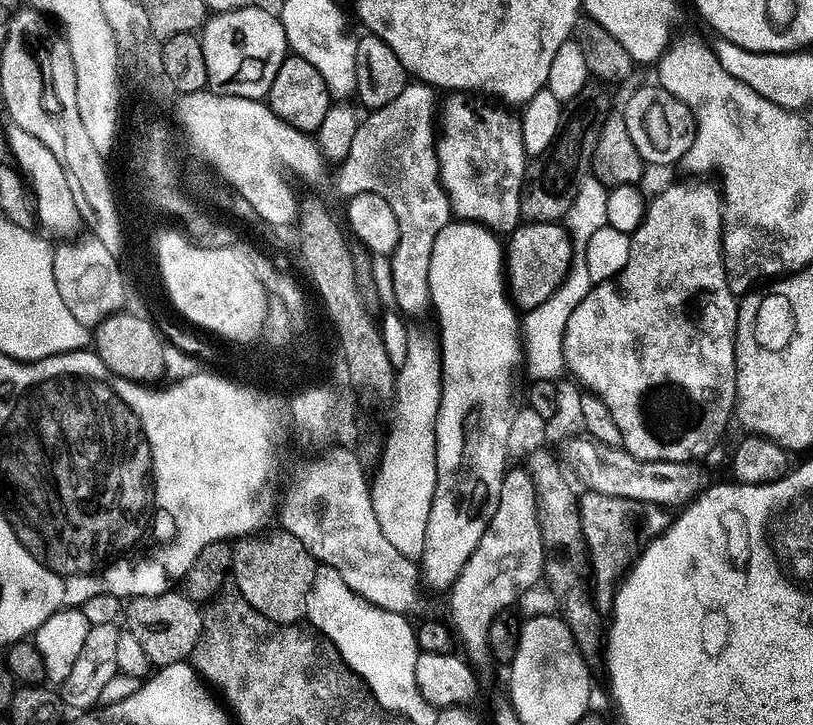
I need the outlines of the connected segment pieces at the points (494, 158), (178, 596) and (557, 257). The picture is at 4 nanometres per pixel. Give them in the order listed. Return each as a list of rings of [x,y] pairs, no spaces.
[[[448,98],[442,104],[442,135],[438,140],[440,180],[448,191],[453,213],[461,221],[481,224],[497,234],[515,233],[522,224],[520,199],[524,175],[530,167],[520,121],[510,120],[500,112],[479,116],[464,100],[467,99]]]
[[[169,590],[160,596],[137,596],[127,605],[126,621],[138,647],[157,669],[191,661],[202,638],[204,612],[180,590]]]
[[[532,226],[525,227],[523,229],[523,232],[524,232],[524,236],[520,236],[521,234],[516,234],[516,235],[513,235],[511,237],[511,240],[513,239],[512,240],[512,248],[511,248],[511,244],[510,244],[510,251],[507,253],[507,256],[506,256],[506,270],[507,270],[507,273],[508,273],[506,279],[507,279],[507,281],[510,285],[511,299],[514,301],[517,309],[523,310],[525,313],[527,313],[526,311],[532,312],[532,311],[535,310],[535,308],[540,308],[540,307],[541,307],[540,309],[543,309],[545,306],[551,304],[552,299],[558,293],[560,293],[561,288],[565,287],[565,285],[567,285],[569,283],[568,275],[570,275],[571,272],[572,272],[572,259],[574,259],[575,256],[578,255],[578,249],[577,249],[576,245],[573,244],[572,237],[567,235],[567,234],[561,235],[562,237],[560,237],[560,236],[551,236],[551,234],[548,233],[548,232],[551,232],[551,231],[537,230],[535,227],[532,227]]]

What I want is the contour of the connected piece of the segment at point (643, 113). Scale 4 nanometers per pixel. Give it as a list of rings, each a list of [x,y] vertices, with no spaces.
[[[640,88],[628,100],[628,105],[622,109],[626,122],[626,130],[630,134],[630,142],[638,150],[645,165],[657,164],[660,168],[668,168],[671,164],[679,165],[696,141],[696,115],[674,94],[665,88]]]

